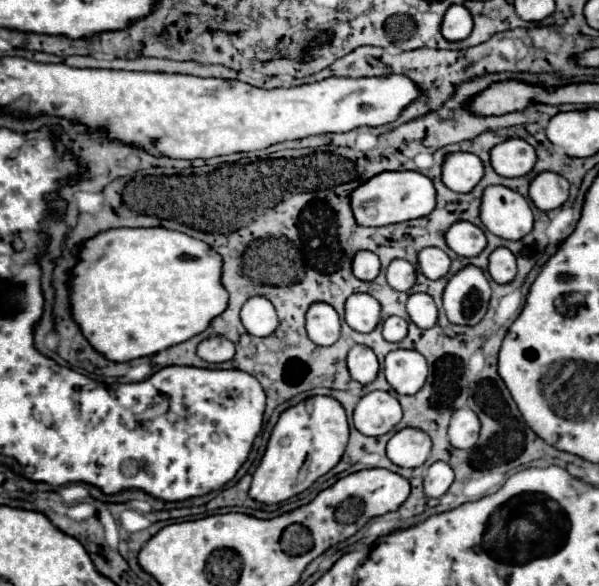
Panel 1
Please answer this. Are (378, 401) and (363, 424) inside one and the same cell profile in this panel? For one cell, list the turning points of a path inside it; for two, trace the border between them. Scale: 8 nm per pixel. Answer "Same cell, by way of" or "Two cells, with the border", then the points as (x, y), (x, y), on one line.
Same cell, by way of (372, 414)

